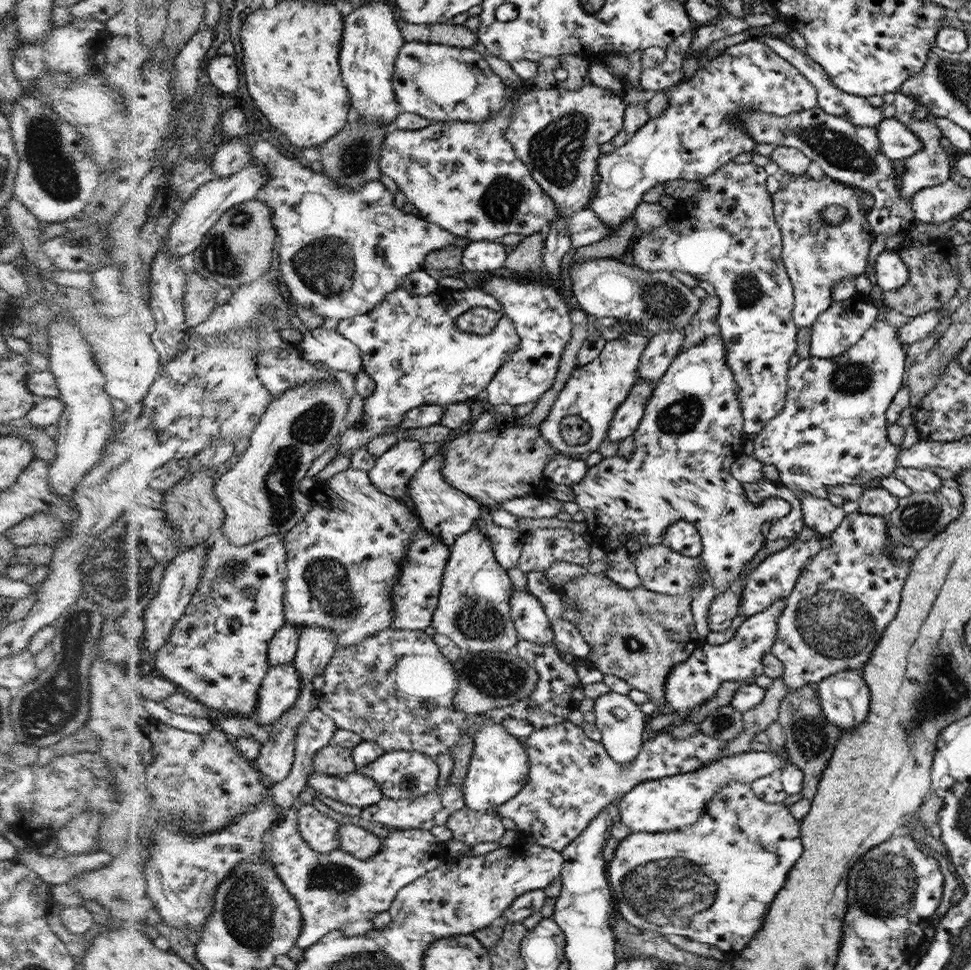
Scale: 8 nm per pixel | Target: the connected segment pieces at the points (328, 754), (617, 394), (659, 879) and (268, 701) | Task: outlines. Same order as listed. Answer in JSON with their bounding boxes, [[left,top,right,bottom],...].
[[315,745,357,776],[540,325,650,457],[608,782,803,954],[253,661,304,727]]

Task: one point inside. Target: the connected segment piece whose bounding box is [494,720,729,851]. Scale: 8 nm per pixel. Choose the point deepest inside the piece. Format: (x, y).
(572, 779)

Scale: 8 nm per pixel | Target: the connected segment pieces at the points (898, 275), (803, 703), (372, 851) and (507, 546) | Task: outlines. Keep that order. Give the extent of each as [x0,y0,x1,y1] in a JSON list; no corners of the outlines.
[[875,249,908,290],[777,686,842,800],[341,826,382,860],[475,519,525,569]]

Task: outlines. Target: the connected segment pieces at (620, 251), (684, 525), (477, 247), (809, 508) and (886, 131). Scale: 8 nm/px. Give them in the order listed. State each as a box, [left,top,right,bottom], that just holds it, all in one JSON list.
[[573,212,637,262],[662,520,703,557],[461,241,507,273],[799,493,847,535],[875,118,922,160]]

